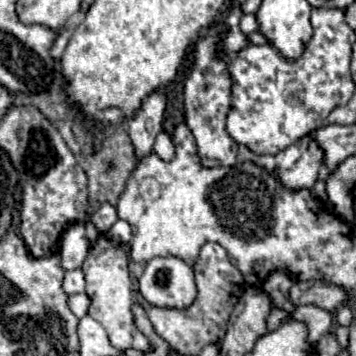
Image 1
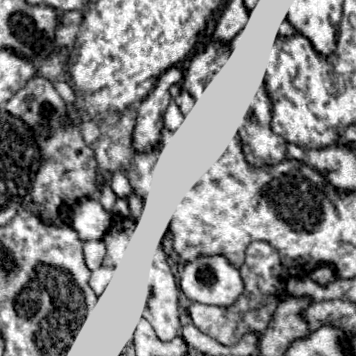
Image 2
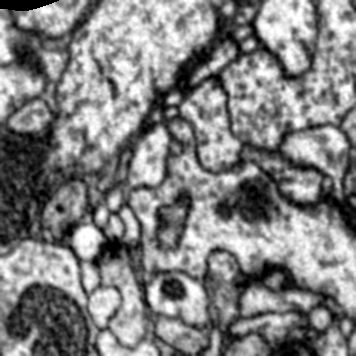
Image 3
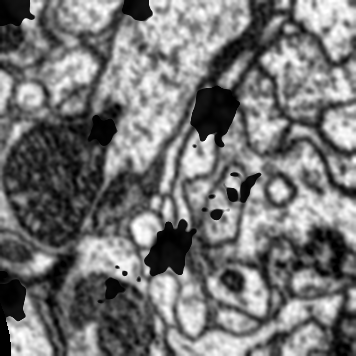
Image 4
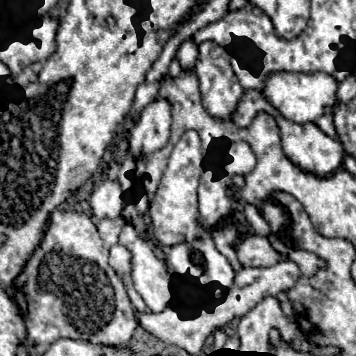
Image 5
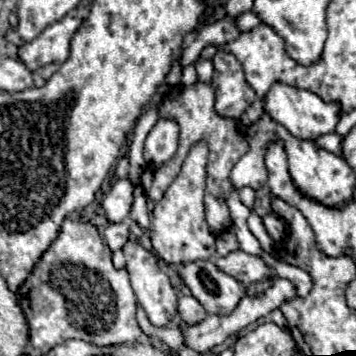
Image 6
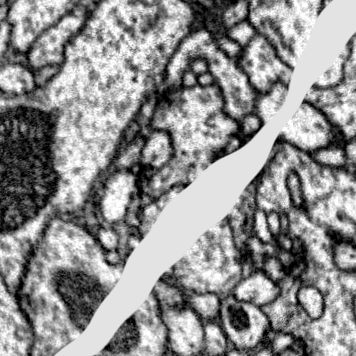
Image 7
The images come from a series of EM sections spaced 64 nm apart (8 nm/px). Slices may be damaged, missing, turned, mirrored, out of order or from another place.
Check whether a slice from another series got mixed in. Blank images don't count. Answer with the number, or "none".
none

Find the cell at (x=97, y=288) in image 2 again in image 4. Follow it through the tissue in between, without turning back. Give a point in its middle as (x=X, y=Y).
(x=164, y=287)

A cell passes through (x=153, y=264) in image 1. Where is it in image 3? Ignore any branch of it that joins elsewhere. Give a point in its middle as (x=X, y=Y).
(x=179, y=295)

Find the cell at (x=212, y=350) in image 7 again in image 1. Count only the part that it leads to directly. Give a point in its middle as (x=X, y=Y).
(x=219, y=284)

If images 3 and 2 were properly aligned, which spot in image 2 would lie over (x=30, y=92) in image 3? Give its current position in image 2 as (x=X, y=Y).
(x=37, y=69)

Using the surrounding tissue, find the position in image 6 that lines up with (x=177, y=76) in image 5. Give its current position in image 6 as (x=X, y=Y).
(x=188, y=87)

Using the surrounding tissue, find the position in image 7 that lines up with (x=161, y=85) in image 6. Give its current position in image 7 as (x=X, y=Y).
(x=158, y=90)

